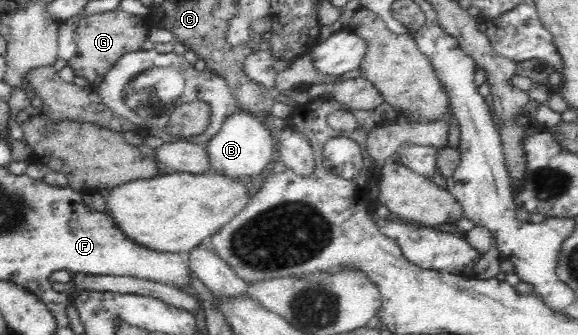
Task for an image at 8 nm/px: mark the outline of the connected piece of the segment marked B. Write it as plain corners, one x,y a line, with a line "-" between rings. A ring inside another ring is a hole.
237,111
225,120
221,131
213,136
213,139
207,144
207,148
212,165
211,170
233,178
259,176
272,158
276,157
273,152
272,137
263,123
263,119
243,111

